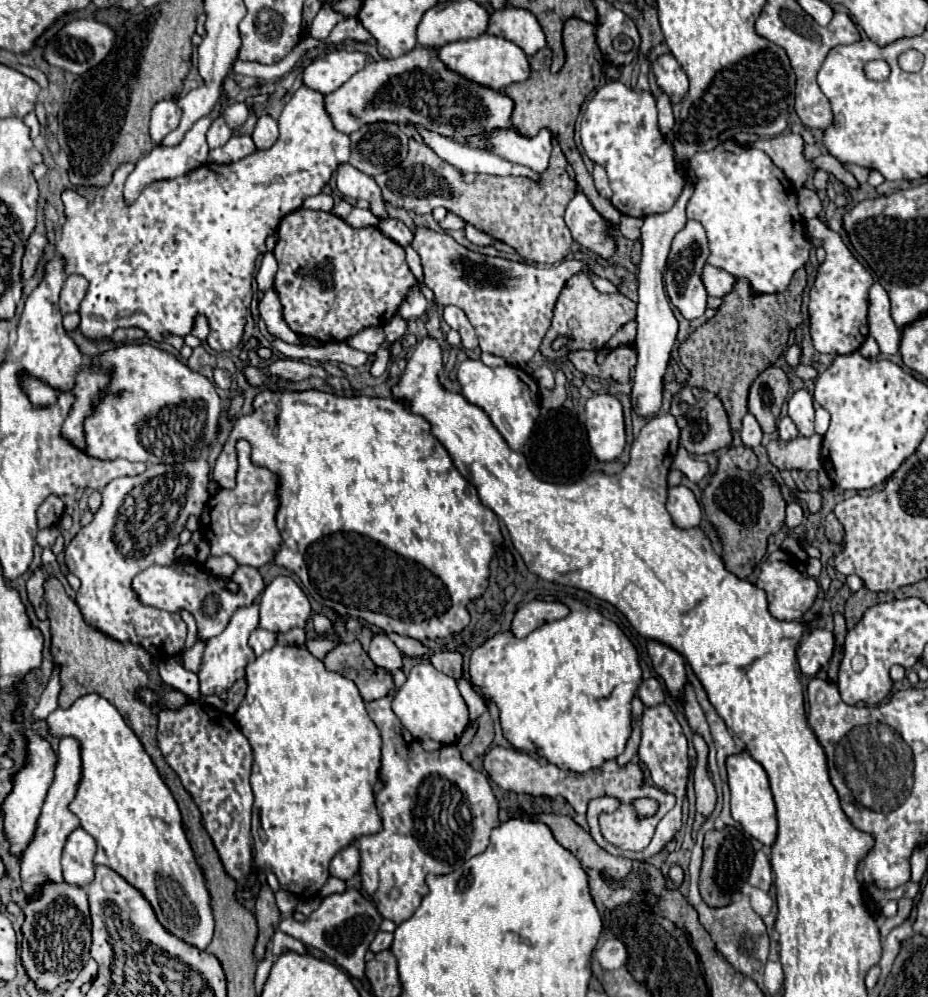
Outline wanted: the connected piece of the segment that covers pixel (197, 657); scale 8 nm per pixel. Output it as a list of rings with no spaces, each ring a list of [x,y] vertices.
[[[197,640],[197,644],[191,648],[191,650],[185,650],[183,652],[183,666],[191,672],[197,672],[199,666],[201,666],[201,656],[203,656],[203,642]]]

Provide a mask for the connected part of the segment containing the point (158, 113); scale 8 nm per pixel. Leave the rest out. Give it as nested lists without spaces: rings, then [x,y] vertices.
[[[161,100],[153,106],[150,114],[149,133],[157,146],[161,144],[163,136],[167,136],[171,130],[177,128],[179,118],[181,118],[181,112],[175,100]]]

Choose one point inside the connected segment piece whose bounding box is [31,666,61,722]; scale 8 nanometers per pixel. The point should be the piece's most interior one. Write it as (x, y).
(48, 703)

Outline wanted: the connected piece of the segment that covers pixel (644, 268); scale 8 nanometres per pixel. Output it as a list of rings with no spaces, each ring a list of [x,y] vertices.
[[[685,176],[685,186],[681,196],[677,198],[675,206],[667,212],[647,216],[645,224],[641,228],[641,244],[643,254],[639,262],[639,302],[637,302],[637,338],[633,342],[637,350],[637,366],[635,366],[635,380],[633,380],[633,392],[631,392],[631,404],[639,416],[655,416],[661,408],[661,394],[663,394],[663,376],[667,372],[667,362],[671,356],[671,350],[675,346],[677,338],[677,318],[673,316],[673,310],[669,306],[669,300],[665,296],[663,288],[663,270],[667,264],[667,254],[671,248],[673,236],[685,226],[685,206],[693,194],[691,178]]]

